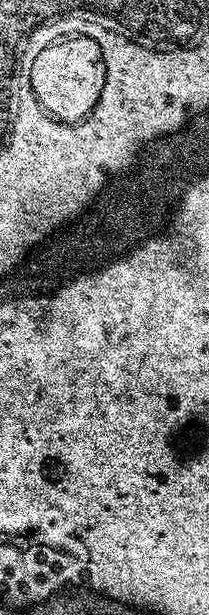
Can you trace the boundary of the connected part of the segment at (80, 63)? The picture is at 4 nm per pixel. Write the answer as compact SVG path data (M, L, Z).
M65 36L45 48L45 52L41 52L37 60L33 60L33 72L29 76L31 93L40 106L50 108L50 117L75 124L82 122L85 114L84 111L71 111L71 106L86 107L88 104L94 104L105 88L106 79L107 69L99 39L86 36Z

